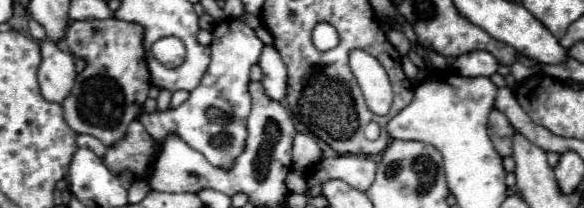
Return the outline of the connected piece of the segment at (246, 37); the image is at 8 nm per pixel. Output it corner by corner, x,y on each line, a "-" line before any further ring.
225,19
213,29
209,69
199,87
191,91
189,99
175,109
153,113
143,111
137,119
157,143
163,143
169,133
177,133
187,145
203,153
211,165
229,169
235,157
239,157
239,153
245,149
247,117
251,111
251,95
247,91
249,69
259,61
261,49
263,41
251,27
239,19

